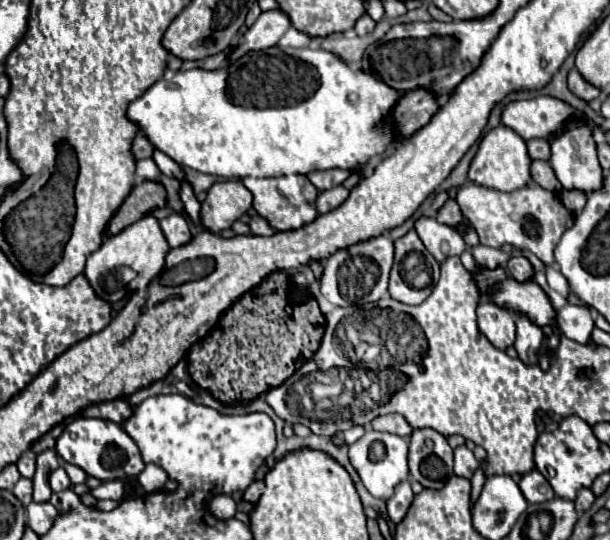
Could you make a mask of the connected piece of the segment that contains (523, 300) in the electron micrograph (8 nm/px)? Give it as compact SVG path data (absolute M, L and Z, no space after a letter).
M503 268L481 270L479 274L475 274L475 280L479 284L479 290L489 292L495 304L523 312L539 326L555 324L555 308L535 280L521 284L509 278Z

